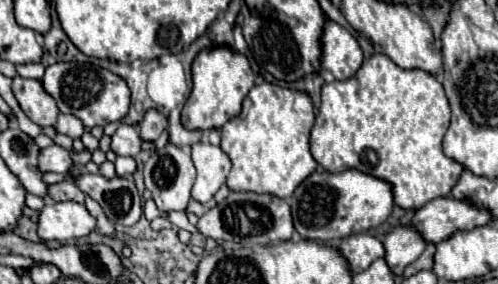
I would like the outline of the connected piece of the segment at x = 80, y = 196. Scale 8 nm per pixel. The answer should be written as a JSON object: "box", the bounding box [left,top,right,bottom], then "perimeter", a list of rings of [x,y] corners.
{"box":[49,181,85,201],"perimeter":[[[63,181],[63,183],[53,183],[49,185],[49,199],[51,201],[85,201],[85,193],[73,183],[73,181]]]}

